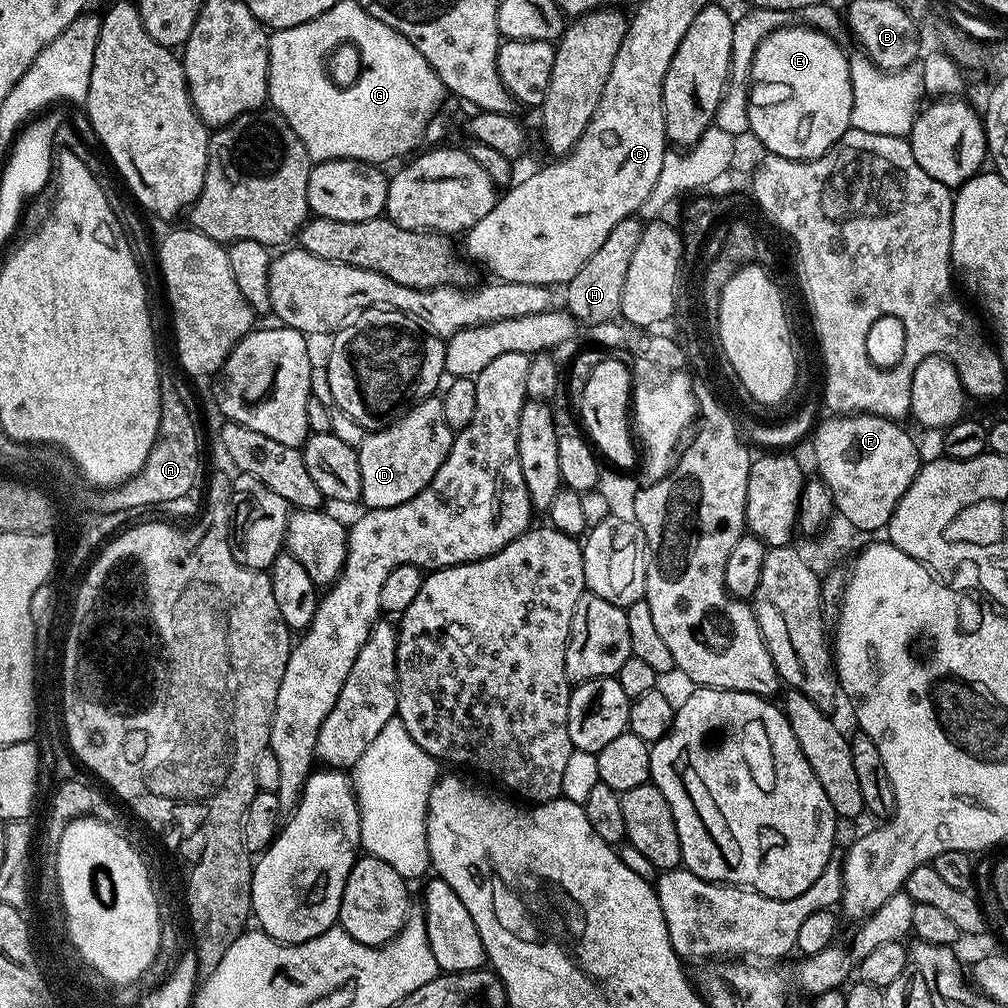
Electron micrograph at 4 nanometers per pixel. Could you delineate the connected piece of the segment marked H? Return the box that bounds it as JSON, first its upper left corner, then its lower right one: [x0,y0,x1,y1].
[566,215,644,326]

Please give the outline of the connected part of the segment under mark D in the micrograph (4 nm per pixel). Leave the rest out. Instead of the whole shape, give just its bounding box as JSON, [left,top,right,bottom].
[358,394,454,509]

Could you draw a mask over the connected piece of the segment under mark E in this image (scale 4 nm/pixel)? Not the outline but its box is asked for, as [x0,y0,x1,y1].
[749,26,852,160]

